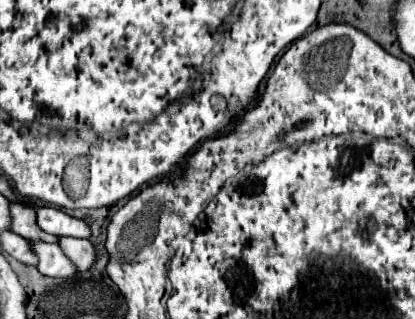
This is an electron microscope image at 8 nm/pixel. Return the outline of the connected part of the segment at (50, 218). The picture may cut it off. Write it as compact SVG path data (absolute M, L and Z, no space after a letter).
M36 207L36 213L38 213L38 225L46 233L58 237L84 237L84 239L90 239L92 235L92 229L84 219L70 217L58 207Z

